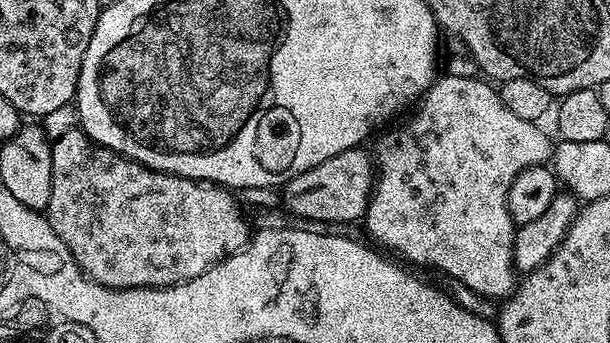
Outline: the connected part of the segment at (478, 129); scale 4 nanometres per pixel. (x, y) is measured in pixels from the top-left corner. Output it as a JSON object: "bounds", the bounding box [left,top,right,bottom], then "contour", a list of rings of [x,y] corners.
{"bounds":[363,75,555,298],"contour":[[[438,75],[412,109],[413,117],[390,132],[380,133],[382,136],[378,138],[377,145],[371,148],[375,161],[375,183],[363,225],[374,245],[394,257],[402,256],[397,258],[406,265],[434,268],[458,280],[477,296],[505,298],[515,287],[515,225],[511,210],[507,210],[507,194],[518,174],[536,164],[545,164],[552,157],[555,144],[549,141],[540,123],[511,114],[511,110],[503,106],[500,91],[488,79],[480,79],[476,75],[469,78]]]}

